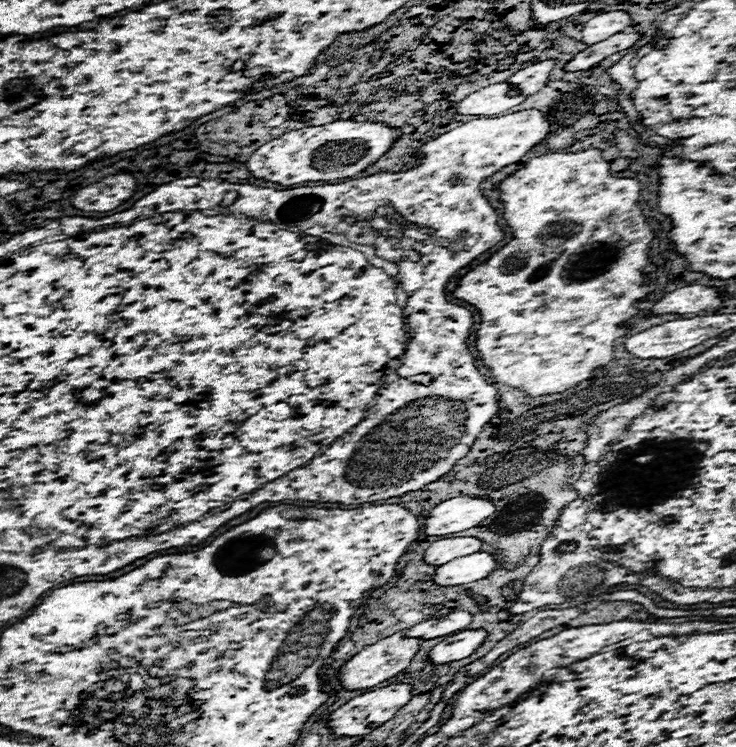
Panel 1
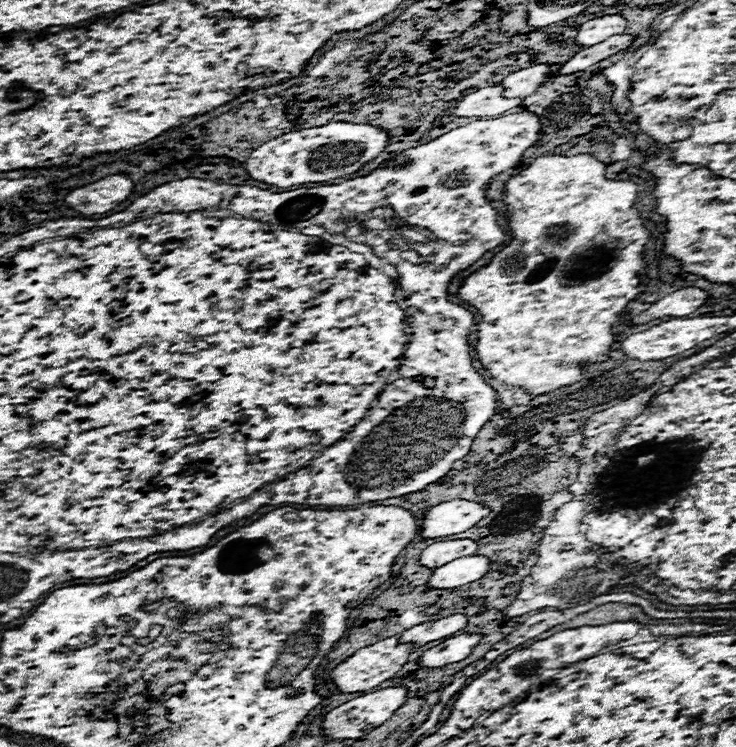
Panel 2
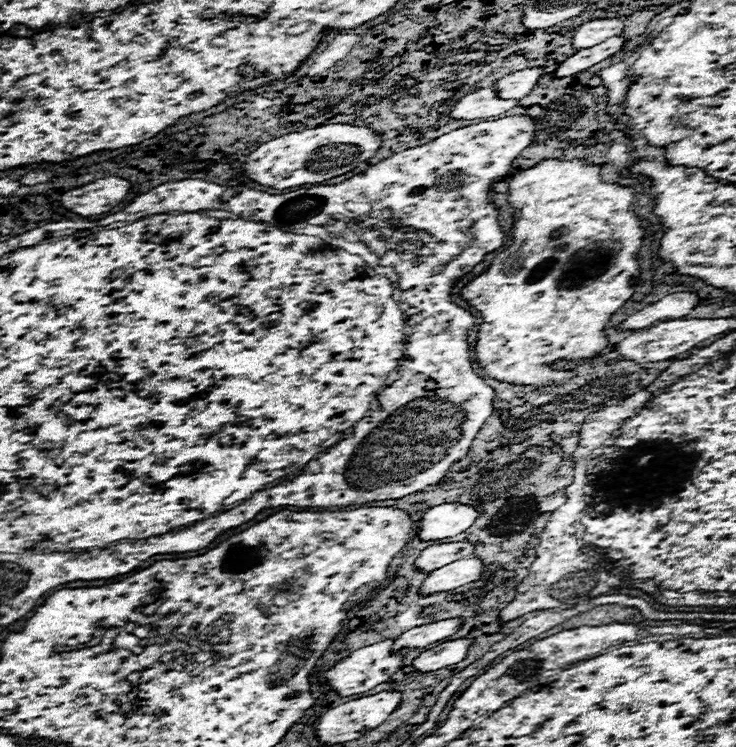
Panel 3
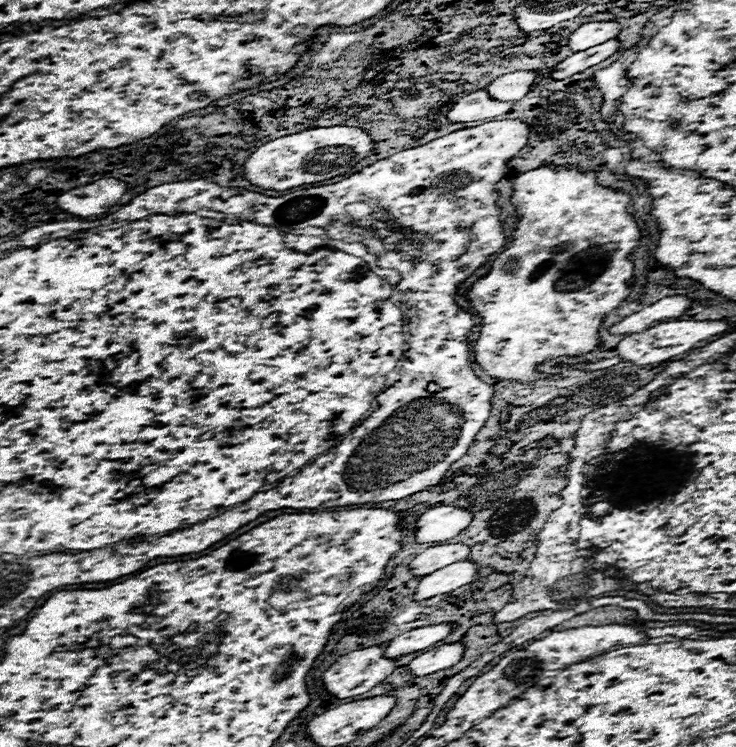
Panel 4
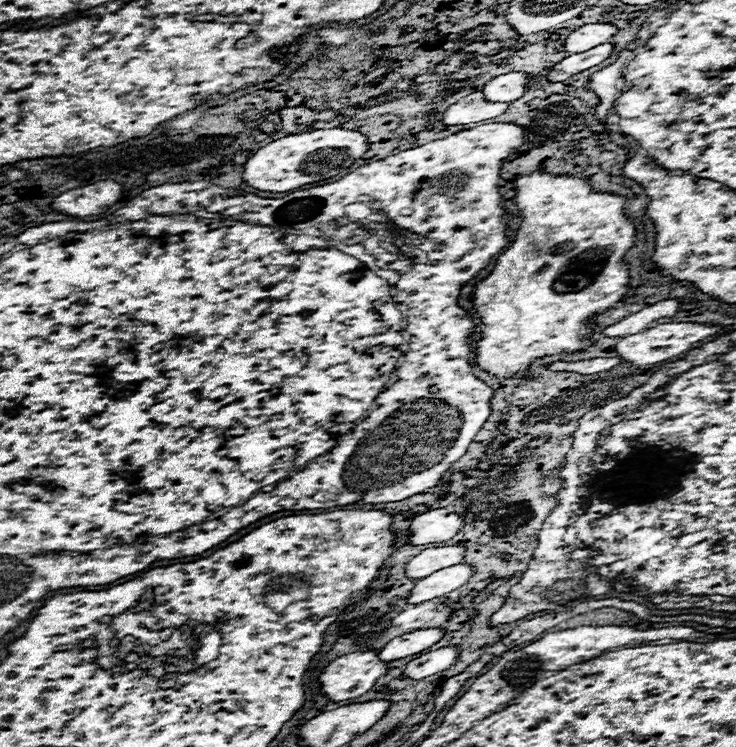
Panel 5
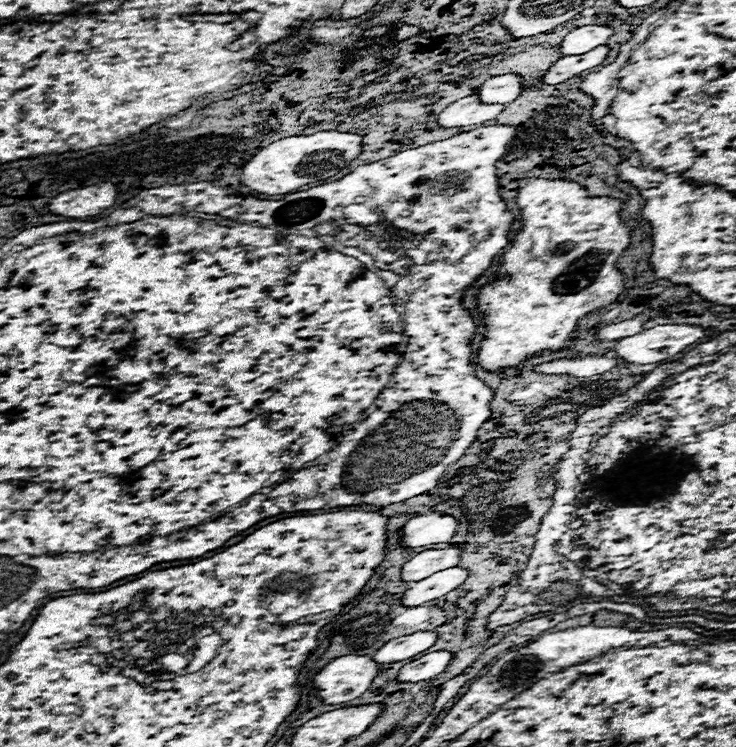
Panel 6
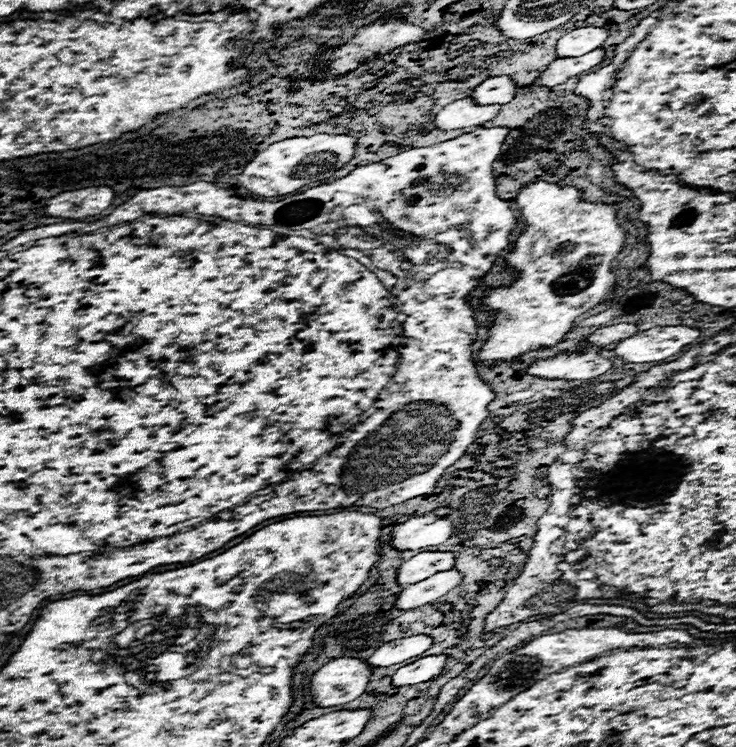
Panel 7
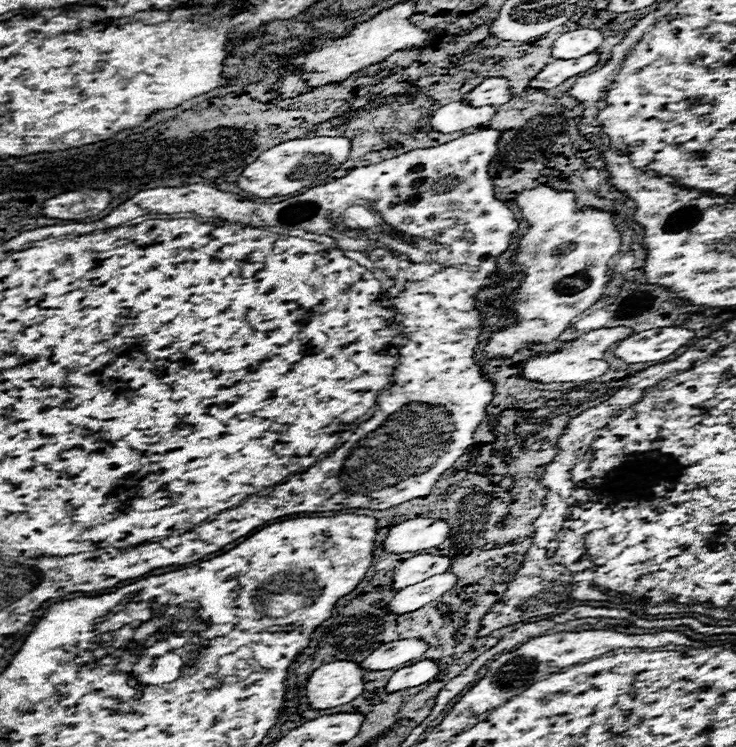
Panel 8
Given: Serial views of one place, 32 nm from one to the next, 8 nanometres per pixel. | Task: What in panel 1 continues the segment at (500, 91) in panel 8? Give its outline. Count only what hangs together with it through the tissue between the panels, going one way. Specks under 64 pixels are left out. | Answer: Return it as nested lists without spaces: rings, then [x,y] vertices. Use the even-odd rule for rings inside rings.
[[[546,60],[546,62],[538,62],[538,64],[530,64],[522,70],[518,70],[516,74],[512,74],[506,82],[512,84],[512,92],[508,92],[508,96],[530,96],[534,92],[538,92],[540,88],[546,86],[548,78],[550,78],[550,70],[556,66],[554,60]]]

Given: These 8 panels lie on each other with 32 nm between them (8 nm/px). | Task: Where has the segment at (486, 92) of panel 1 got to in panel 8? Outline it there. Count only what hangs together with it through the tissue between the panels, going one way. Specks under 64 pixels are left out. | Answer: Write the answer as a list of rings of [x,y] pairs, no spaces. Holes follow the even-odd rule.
[[[452,102],[448,106],[442,106],[430,120],[430,126],[436,132],[448,134],[448,132],[456,132],[456,130],[464,130],[470,126],[482,126],[484,122],[488,122],[496,112],[496,106],[480,106],[480,108],[472,108],[472,106],[464,106],[460,102]]]

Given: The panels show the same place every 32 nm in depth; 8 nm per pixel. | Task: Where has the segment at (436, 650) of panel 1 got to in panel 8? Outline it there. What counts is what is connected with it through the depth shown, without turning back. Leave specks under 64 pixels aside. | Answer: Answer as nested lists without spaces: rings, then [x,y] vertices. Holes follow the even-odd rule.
[[[422,660],[422,662],[416,662],[412,666],[400,668],[390,676],[390,680],[386,684],[386,692],[400,692],[406,688],[426,684],[438,674],[438,668],[440,668],[440,664],[432,662],[432,660]]]

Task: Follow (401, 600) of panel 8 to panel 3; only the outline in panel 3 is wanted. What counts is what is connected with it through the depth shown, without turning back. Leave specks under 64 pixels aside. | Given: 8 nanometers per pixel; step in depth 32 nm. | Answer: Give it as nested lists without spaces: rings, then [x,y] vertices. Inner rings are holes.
[[[476,558],[456,560],[448,566],[442,566],[428,574],[428,578],[420,584],[420,596],[430,596],[438,592],[452,592],[464,584],[480,580],[484,564]]]

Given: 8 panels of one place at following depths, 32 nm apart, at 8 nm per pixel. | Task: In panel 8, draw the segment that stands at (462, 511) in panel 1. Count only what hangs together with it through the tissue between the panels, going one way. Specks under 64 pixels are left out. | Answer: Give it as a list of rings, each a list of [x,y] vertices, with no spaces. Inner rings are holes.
[[[414,518],[390,528],[386,540],[382,542],[384,552],[404,554],[404,552],[422,552],[428,548],[440,546],[450,534],[450,528],[442,520],[432,518]]]

